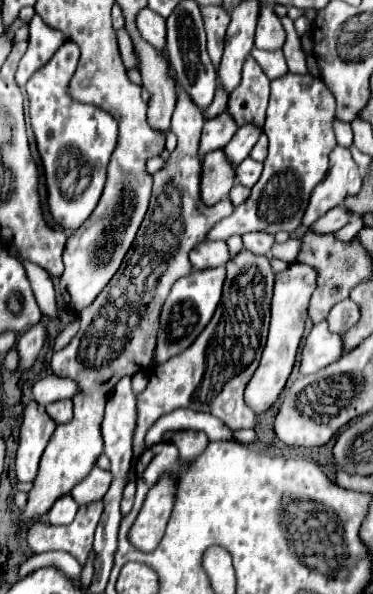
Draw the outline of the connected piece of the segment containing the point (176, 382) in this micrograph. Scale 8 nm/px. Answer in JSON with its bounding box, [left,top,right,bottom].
[133,249,275,459]

